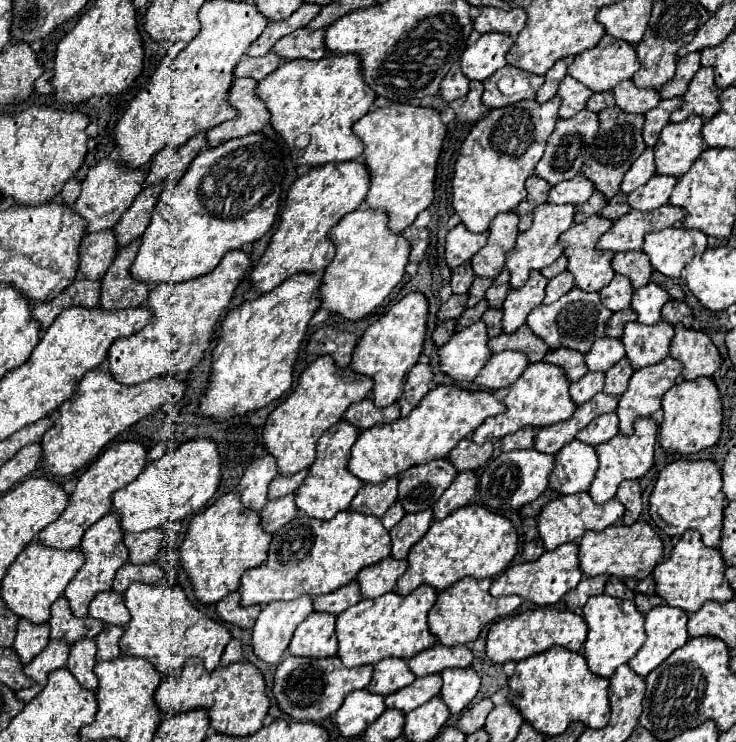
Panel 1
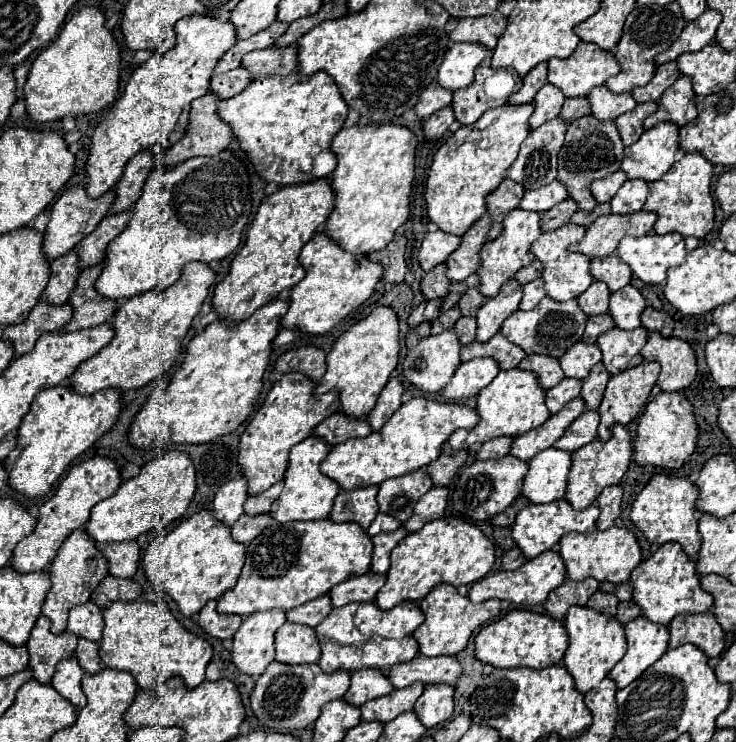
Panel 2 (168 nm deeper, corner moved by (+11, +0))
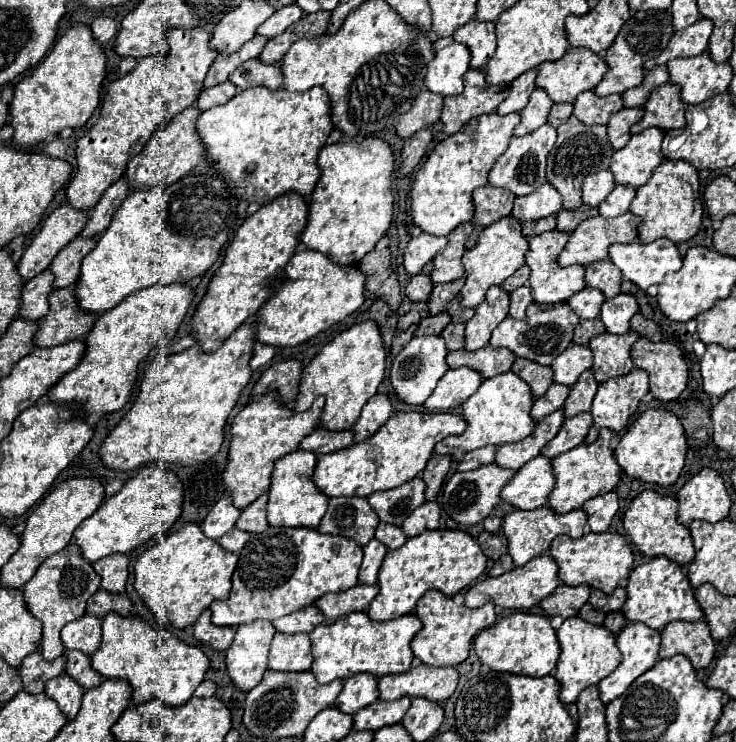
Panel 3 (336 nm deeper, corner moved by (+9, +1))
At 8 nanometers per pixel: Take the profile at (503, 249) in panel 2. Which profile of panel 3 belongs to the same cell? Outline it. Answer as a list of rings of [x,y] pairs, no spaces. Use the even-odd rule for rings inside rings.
[[[507,216],[483,230],[479,234],[477,244],[471,250],[465,250],[461,262],[467,272],[465,286],[461,288],[461,306],[465,308],[477,308],[479,302],[485,300],[485,292],[491,286],[499,286],[505,278],[509,278],[515,270],[519,270],[525,264],[525,252],[527,252],[527,238],[521,236],[521,224]]]

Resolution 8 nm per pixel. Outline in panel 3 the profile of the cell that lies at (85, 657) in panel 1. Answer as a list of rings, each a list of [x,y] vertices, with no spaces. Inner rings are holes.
[[[61,674],[59,678],[47,682],[45,694],[57,702],[59,710],[67,716],[67,720],[73,720],[77,716],[77,710],[81,708],[83,688],[75,684],[67,674]]]

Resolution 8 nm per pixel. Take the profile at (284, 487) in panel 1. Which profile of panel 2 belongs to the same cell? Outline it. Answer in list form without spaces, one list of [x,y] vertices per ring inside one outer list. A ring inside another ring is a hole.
[[[281,481],[275,483],[275,485],[271,485],[267,491],[261,491],[261,493],[257,493],[257,495],[249,497],[249,499],[245,501],[245,513],[247,513],[247,515],[267,513],[269,507],[271,507],[271,503],[273,503],[273,499],[277,499],[277,495],[281,495]]]

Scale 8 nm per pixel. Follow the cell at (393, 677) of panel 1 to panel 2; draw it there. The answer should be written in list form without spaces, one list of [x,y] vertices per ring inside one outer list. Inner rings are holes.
[[[369,667],[369,671],[353,671],[351,687],[345,693],[345,701],[359,707],[365,701],[377,699],[381,695],[389,695],[391,691],[393,691],[393,687],[389,687],[389,677],[381,671],[373,671],[373,667]]]

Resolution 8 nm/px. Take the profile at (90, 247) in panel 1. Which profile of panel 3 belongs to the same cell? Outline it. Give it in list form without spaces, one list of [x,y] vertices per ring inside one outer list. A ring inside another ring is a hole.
[[[49,270],[37,274],[21,290],[21,306],[17,318],[39,320],[47,314],[47,294],[53,290],[53,274]]]

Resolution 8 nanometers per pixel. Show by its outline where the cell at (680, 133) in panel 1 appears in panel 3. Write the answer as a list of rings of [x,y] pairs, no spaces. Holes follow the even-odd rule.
[[[647,128],[633,134],[631,140],[615,152],[609,166],[615,184],[639,188],[651,178],[651,172],[665,160],[661,154],[663,134],[665,132],[659,128]]]

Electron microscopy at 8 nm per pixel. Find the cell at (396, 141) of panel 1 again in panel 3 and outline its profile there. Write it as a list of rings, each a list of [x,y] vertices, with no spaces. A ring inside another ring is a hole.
[[[363,138],[363,140],[351,140],[351,142],[337,142],[331,146],[325,146],[319,152],[317,166],[321,170],[321,178],[309,198],[309,212],[307,212],[307,224],[299,236],[301,244],[307,250],[317,250],[331,258],[331,262],[341,266],[357,264],[367,252],[375,248],[375,244],[381,240],[381,236],[387,232],[391,218],[393,218],[393,192],[391,184],[395,178],[397,162],[393,156],[393,150],[379,138]]]

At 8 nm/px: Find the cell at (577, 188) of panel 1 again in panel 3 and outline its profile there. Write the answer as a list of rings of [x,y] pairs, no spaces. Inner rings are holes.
[[[545,182],[543,186],[539,186],[539,190],[527,194],[527,196],[515,198],[513,216],[517,220],[525,222],[525,220],[539,220],[539,218],[557,214],[559,210],[561,210],[559,192],[549,182]]]

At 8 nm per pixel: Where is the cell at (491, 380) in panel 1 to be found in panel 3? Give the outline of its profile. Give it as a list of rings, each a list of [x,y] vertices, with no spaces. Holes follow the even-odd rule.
[[[455,368],[449,370],[439,382],[435,392],[431,392],[431,396],[427,398],[427,402],[423,404],[429,412],[449,412],[459,408],[483,382],[483,378],[479,378],[479,372],[471,370],[471,368]]]

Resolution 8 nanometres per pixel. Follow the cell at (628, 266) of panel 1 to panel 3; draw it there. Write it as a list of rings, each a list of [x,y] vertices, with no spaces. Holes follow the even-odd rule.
[[[593,262],[591,266],[585,266],[585,284],[591,288],[597,288],[603,292],[605,298],[615,298],[621,292],[621,274],[619,270],[609,262]]]

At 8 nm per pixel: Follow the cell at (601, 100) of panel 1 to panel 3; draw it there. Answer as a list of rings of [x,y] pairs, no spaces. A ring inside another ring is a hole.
[[[553,104],[547,122],[557,128],[559,124],[563,124],[571,116],[571,112],[573,112],[573,104]]]

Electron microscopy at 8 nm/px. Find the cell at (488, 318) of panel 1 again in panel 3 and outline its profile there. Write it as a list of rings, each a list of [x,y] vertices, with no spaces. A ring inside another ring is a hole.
[[[447,324],[443,328],[441,336],[445,338],[447,350],[459,350],[459,348],[463,348],[463,332],[465,332],[465,324]]]

